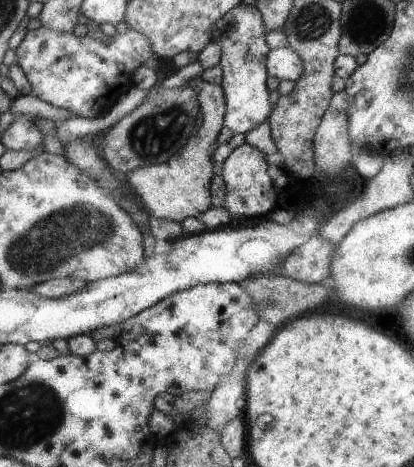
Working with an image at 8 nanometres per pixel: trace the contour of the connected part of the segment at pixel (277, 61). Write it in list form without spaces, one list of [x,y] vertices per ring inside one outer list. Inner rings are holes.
[[[291,46],[271,50],[266,56],[266,64],[270,76],[279,80],[290,80],[296,83],[303,77],[303,59]]]

